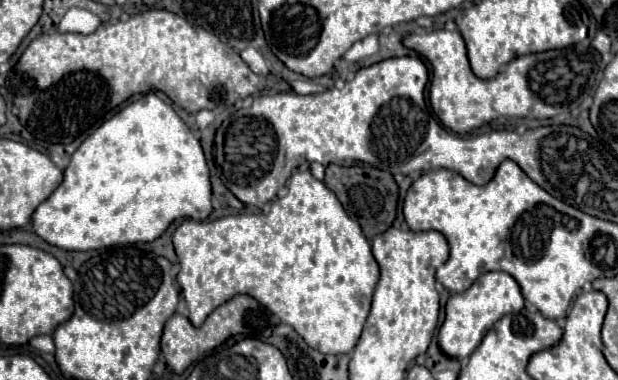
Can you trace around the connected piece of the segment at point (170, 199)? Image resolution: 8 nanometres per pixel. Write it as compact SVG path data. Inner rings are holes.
M149 92L91 133L71 155L57 189L33 211L33 231L49 245L67 251L89 251L113 245L151 243L175 219L203 221L211 213L209 167L199 139L189 131L171 105Z

